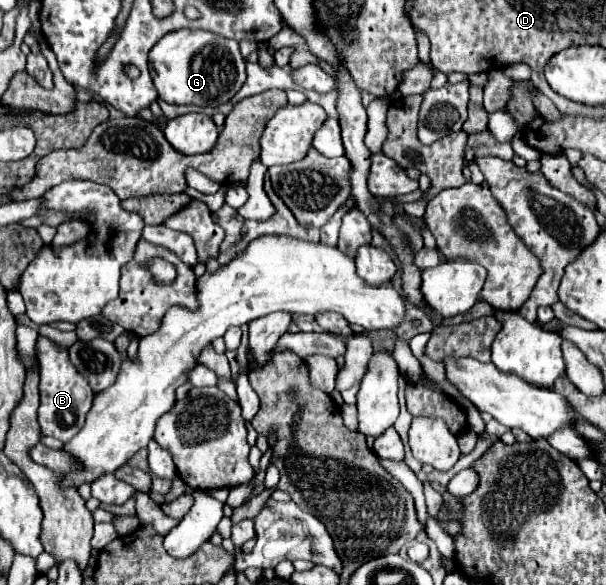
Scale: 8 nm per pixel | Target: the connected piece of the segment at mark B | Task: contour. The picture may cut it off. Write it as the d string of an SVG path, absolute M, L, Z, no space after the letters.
M40 337L38 345L38 361L40 361L40 407L38 407L38 423L42 435L50 435L68 443L84 425L86 413L92 407L94 391L88 381L78 373L78 369L70 363L68 349L56 345L48 337Z

